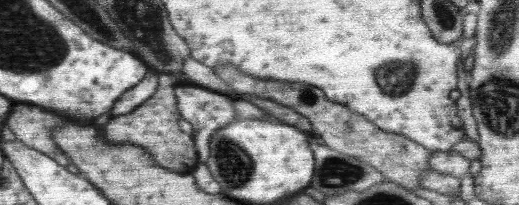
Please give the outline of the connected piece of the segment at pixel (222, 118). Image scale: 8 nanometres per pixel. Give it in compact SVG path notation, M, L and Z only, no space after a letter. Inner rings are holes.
M184 81L174 84L176 108L181 117L194 129L193 140L200 162L209 156L212 135L238 119L234 113L234 99L190 85Z

